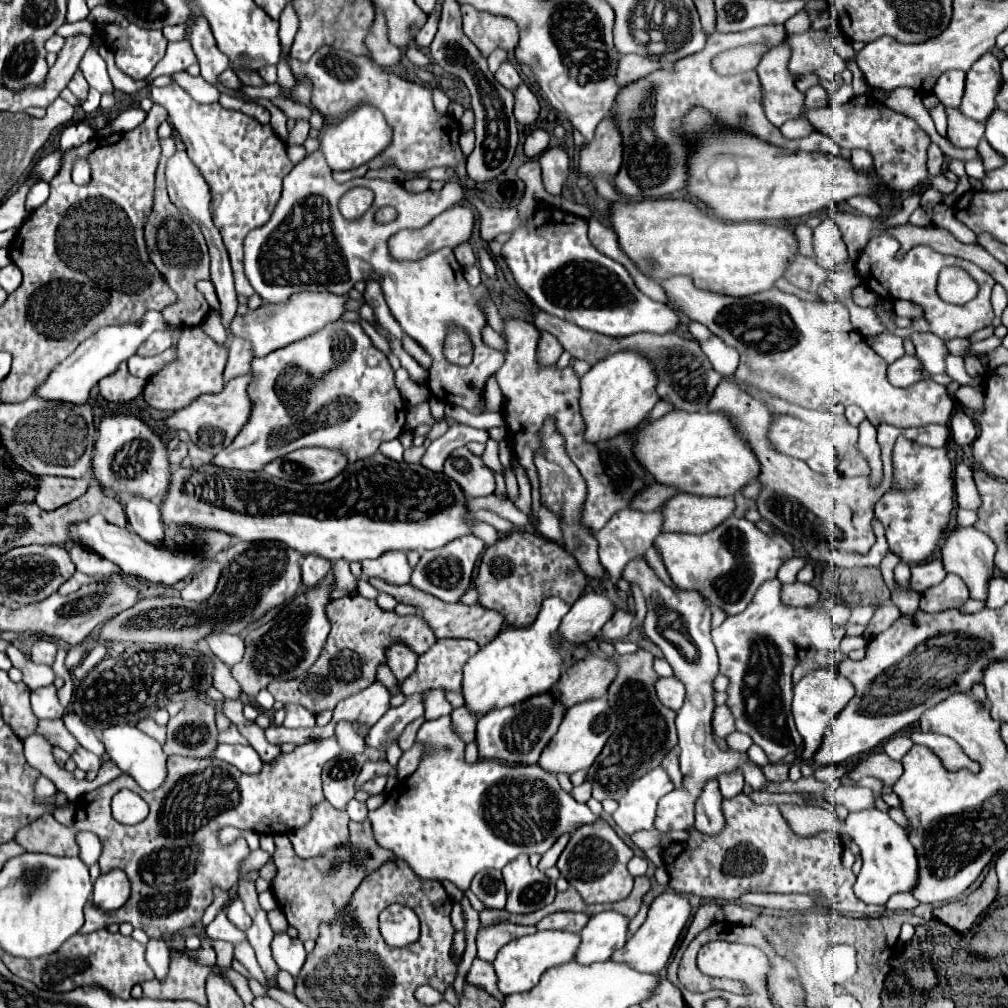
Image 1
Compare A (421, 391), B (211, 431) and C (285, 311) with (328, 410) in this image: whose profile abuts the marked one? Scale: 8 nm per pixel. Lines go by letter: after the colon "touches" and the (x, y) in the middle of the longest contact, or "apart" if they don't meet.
A: touches (399, 391)
B: touches (248, 418)
C: touches (299, 339)

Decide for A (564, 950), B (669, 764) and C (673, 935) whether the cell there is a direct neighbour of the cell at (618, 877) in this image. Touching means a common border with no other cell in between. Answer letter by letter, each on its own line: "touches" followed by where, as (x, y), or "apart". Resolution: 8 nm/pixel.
A: apart
B: apart
C: apart

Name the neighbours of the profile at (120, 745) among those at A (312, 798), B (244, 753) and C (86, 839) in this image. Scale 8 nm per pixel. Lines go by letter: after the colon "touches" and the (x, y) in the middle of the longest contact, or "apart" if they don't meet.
A: touches (143, 787)
B: apart
C: apart

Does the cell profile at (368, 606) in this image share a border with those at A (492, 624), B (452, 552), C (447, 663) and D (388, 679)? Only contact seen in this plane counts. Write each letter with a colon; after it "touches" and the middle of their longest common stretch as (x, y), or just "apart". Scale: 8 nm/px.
A: touches (429, 627)
B: apart
C: touches (428, 648)
D: touches (377, 670)

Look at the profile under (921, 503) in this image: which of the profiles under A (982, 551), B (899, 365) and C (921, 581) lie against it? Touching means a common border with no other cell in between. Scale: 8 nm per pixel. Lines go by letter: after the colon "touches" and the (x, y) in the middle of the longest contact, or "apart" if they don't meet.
A: touches (943, 534)
B: apart
C: touches (920, 562)

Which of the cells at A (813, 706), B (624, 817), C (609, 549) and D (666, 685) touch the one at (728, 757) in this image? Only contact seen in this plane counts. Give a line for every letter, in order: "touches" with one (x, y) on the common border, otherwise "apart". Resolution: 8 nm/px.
A: apart
B: touches (657, 806)
C: touches (630, 562)
D: touches (686, 691)

